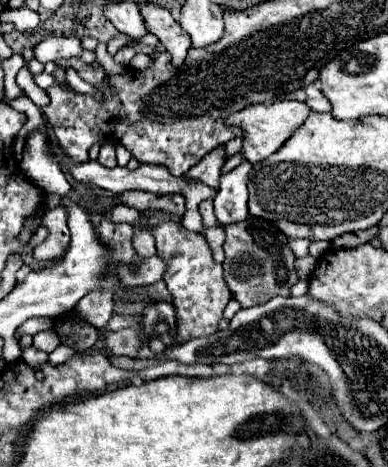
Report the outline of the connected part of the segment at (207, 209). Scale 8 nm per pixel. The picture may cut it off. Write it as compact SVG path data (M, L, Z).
M205 201L203 205L199 205L199 209L201 209L201 217L203 217L205 227L211 227L217 223L217 219L213 215L213 201Z

